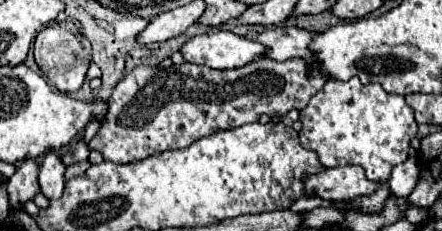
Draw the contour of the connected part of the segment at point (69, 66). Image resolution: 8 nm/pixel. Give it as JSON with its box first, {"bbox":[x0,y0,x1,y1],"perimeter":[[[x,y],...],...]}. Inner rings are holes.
{"bbox":[33,20,91,92],"perimeter":[[[71,20],[51,22],[47,28],[43,28],[35,38],[33,50],[37,66],[55,88],[59,88],[61,92],[77,92],[83,86],[91,62],[91,44]]]}

